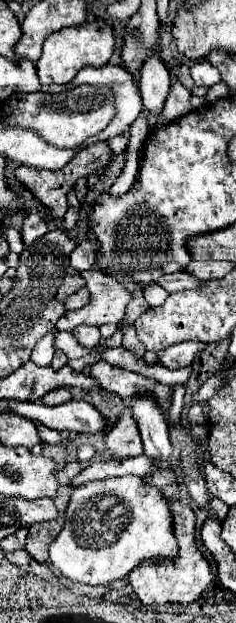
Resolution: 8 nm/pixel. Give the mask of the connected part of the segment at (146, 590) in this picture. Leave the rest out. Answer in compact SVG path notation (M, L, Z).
M170 501L170 511L174 517L174 533L180 545L178 557L174 561L164 561L162 565L140 565L134 569L134 573L128 575L128 583L132 585L134 593L146 607L164 605L164 603L180 603L190 605L202 597L202 593L212 583L212 569L210 563L204 559L204 555L196 547L194 539L194 523L196 515L192 509L182 507L178 501Z

